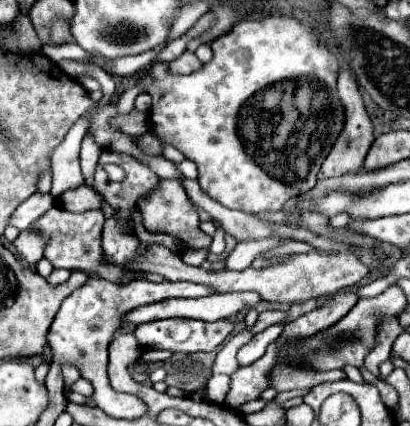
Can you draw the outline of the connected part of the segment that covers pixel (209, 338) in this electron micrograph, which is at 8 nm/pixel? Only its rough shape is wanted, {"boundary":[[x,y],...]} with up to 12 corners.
{"boundary":[[231,319],[141,323],[137,341],[181,353],[215,351]]}

